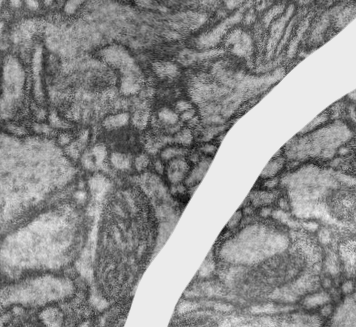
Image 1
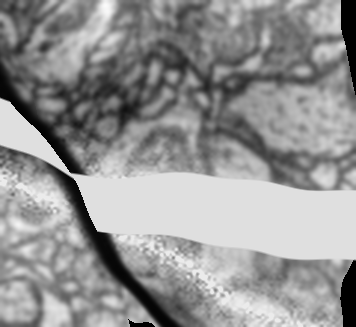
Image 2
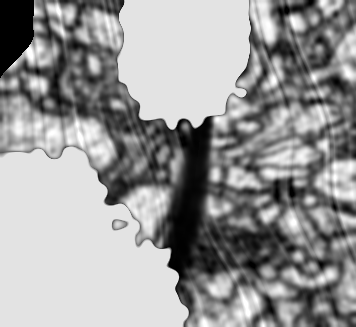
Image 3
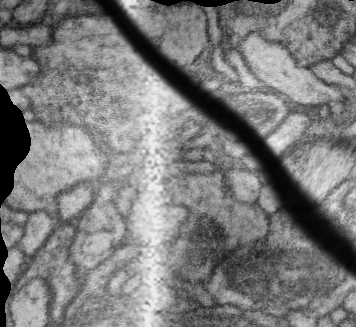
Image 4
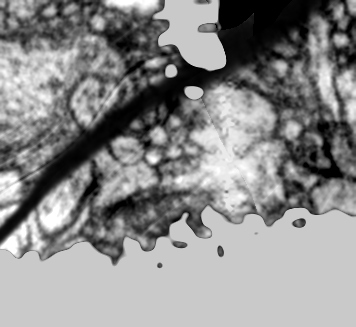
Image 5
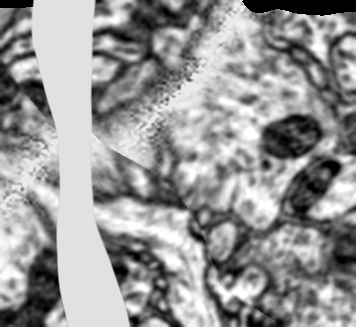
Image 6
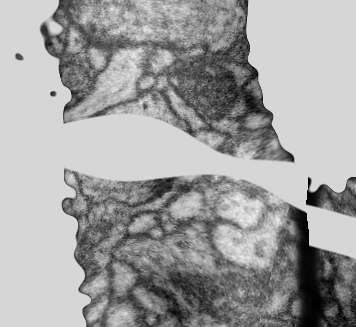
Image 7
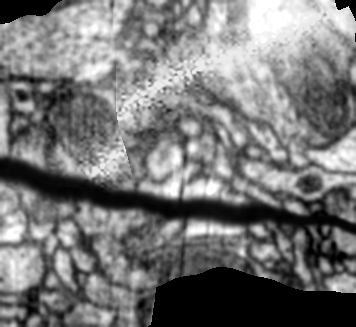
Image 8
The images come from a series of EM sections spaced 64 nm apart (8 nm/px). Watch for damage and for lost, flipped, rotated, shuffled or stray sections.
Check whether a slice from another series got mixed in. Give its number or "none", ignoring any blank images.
6

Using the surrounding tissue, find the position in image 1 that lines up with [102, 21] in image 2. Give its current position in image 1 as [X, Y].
[187, 90]

